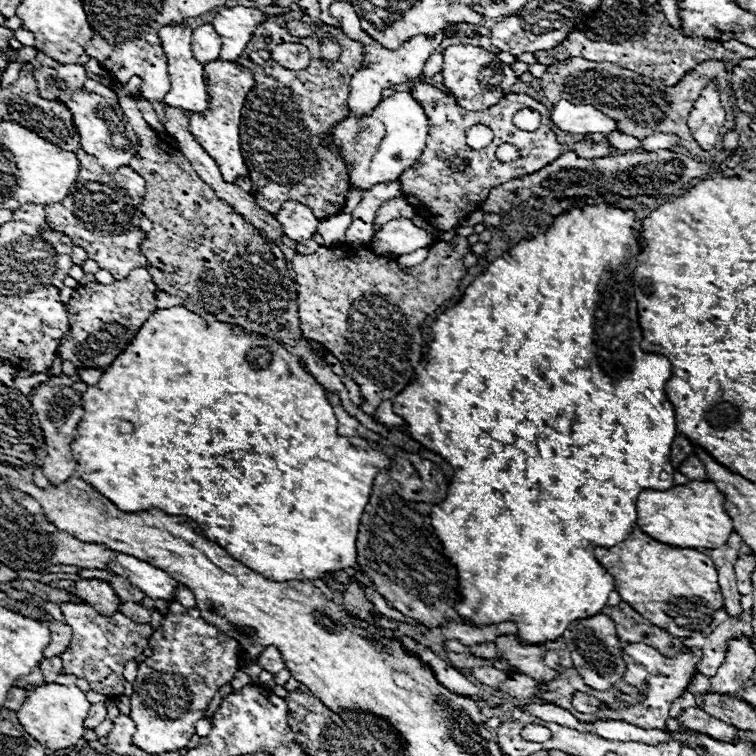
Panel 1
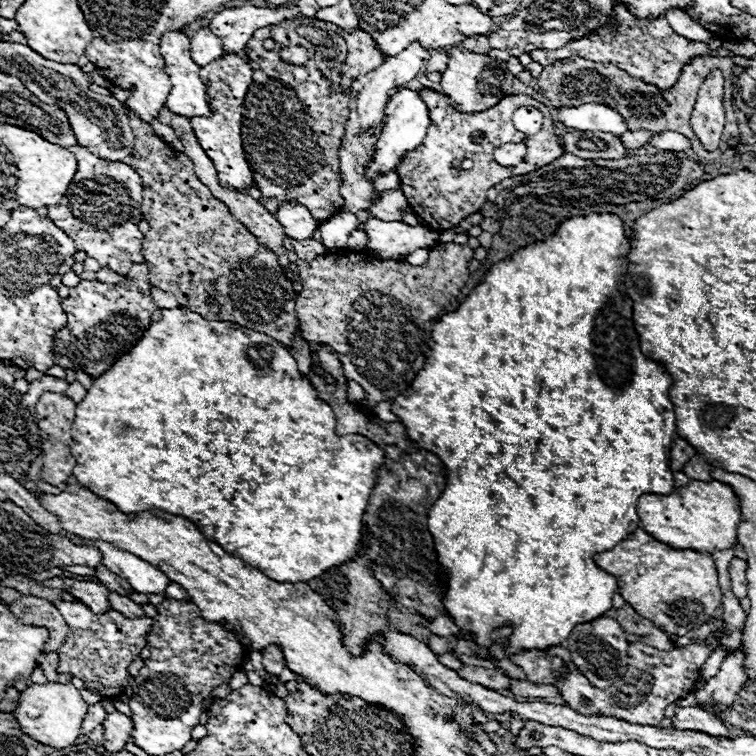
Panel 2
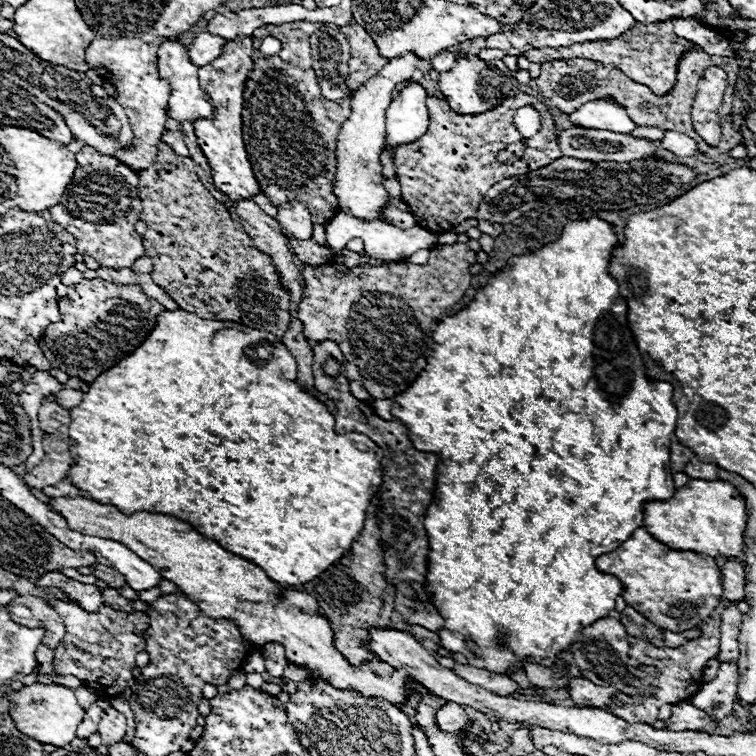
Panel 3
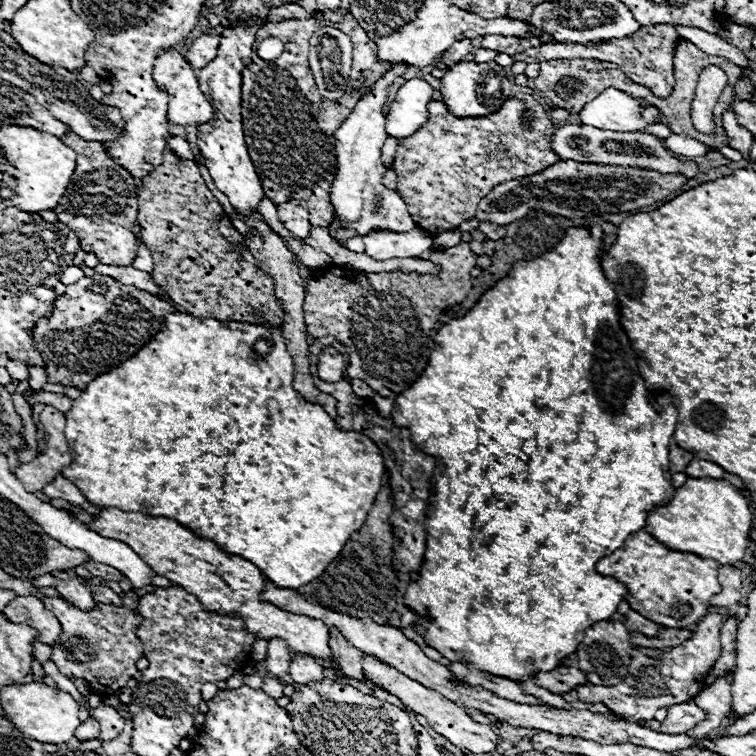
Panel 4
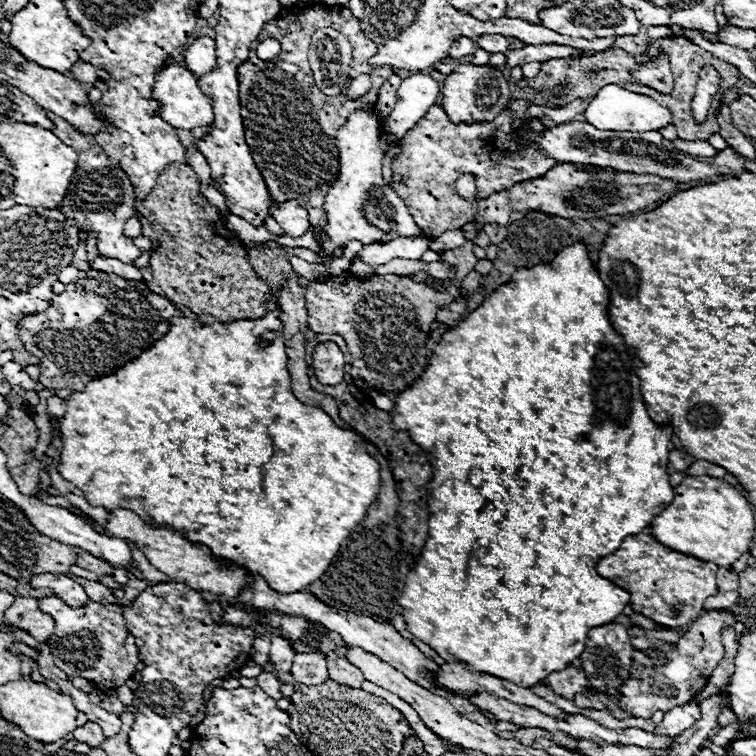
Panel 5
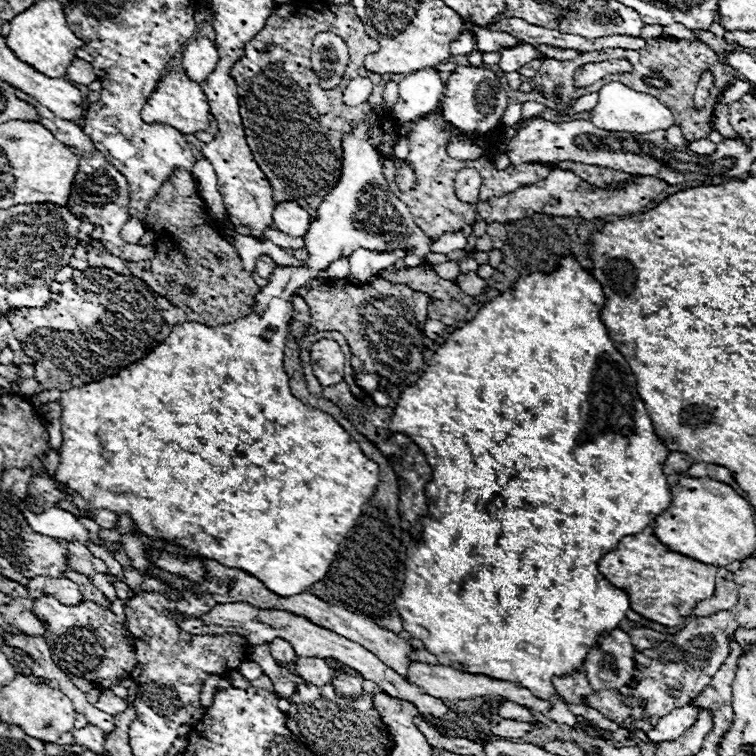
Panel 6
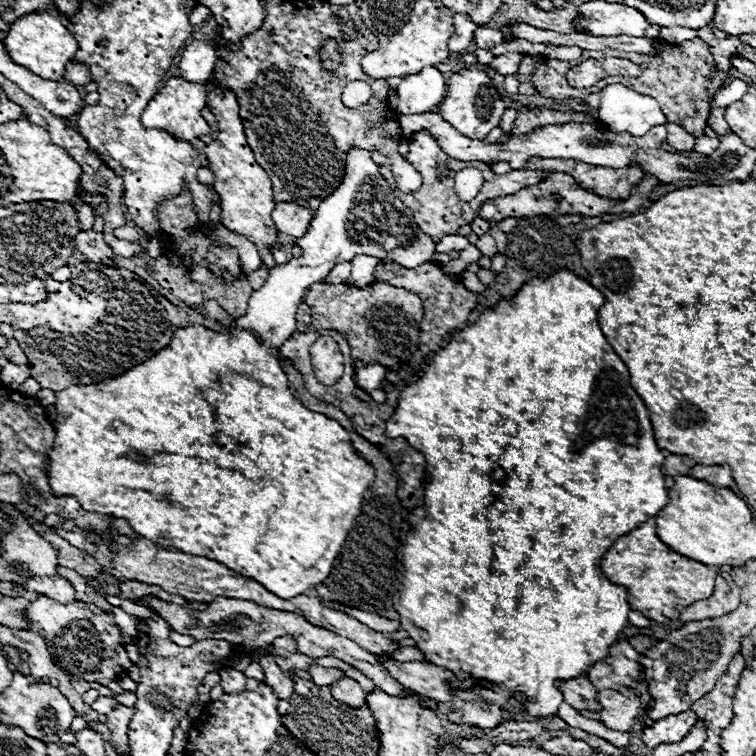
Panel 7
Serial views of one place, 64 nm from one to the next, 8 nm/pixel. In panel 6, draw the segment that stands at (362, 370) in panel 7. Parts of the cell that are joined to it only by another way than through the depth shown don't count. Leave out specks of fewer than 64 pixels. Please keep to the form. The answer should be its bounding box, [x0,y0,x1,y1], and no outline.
[356,372,380,392]

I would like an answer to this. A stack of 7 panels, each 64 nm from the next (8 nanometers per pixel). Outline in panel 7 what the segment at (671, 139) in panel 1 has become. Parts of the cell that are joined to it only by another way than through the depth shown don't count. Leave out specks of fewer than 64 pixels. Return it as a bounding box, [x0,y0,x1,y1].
[694,136,720,154]

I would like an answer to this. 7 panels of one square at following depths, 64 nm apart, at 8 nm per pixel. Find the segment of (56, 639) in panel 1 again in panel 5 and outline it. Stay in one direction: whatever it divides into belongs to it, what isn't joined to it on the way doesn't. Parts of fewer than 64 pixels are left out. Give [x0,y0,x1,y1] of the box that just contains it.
[4,598,54,642]

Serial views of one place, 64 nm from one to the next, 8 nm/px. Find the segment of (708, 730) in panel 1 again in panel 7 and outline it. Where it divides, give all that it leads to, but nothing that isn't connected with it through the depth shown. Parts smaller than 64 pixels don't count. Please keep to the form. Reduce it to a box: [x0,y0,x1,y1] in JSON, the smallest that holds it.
[640,710,698,750]

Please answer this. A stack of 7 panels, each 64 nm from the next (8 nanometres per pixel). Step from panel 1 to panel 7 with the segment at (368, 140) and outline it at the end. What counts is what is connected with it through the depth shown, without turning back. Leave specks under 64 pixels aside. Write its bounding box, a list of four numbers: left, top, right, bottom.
[396,66,446,114]

